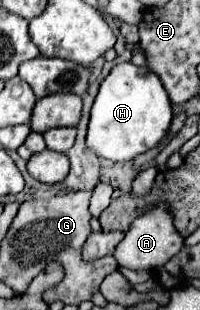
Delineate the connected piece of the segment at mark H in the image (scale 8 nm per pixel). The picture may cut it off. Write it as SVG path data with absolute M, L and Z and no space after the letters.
M131 62L117 64L103 80L95 104L91 108L91 120L87 130L87 146L101 158L113 162L133 160L135 156L157 146L167 134L173 120L171 100L155 72L137 68Z

